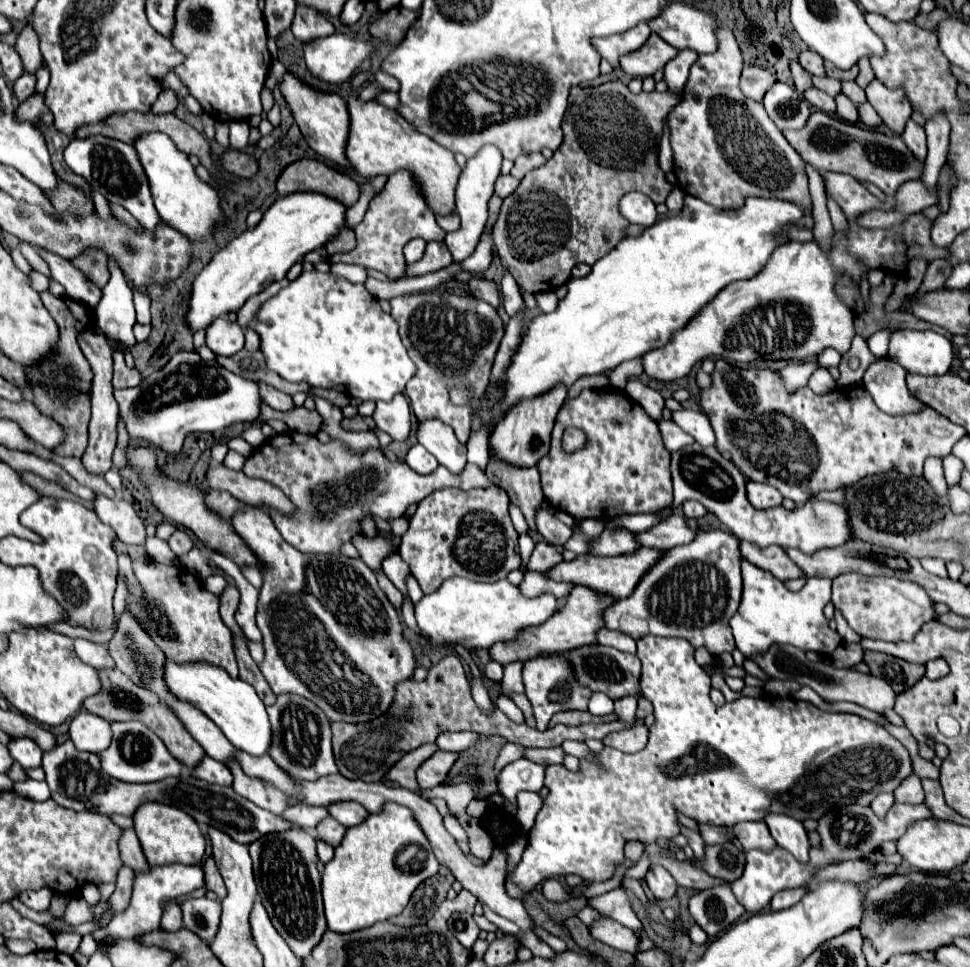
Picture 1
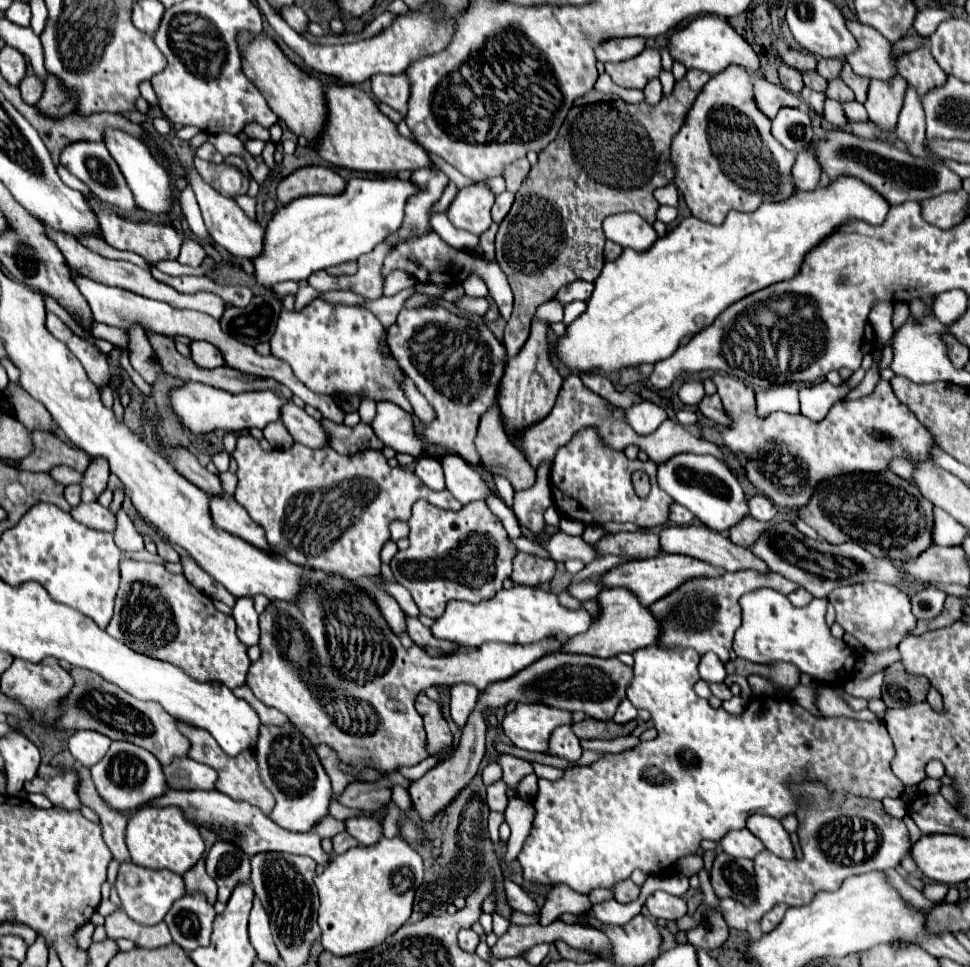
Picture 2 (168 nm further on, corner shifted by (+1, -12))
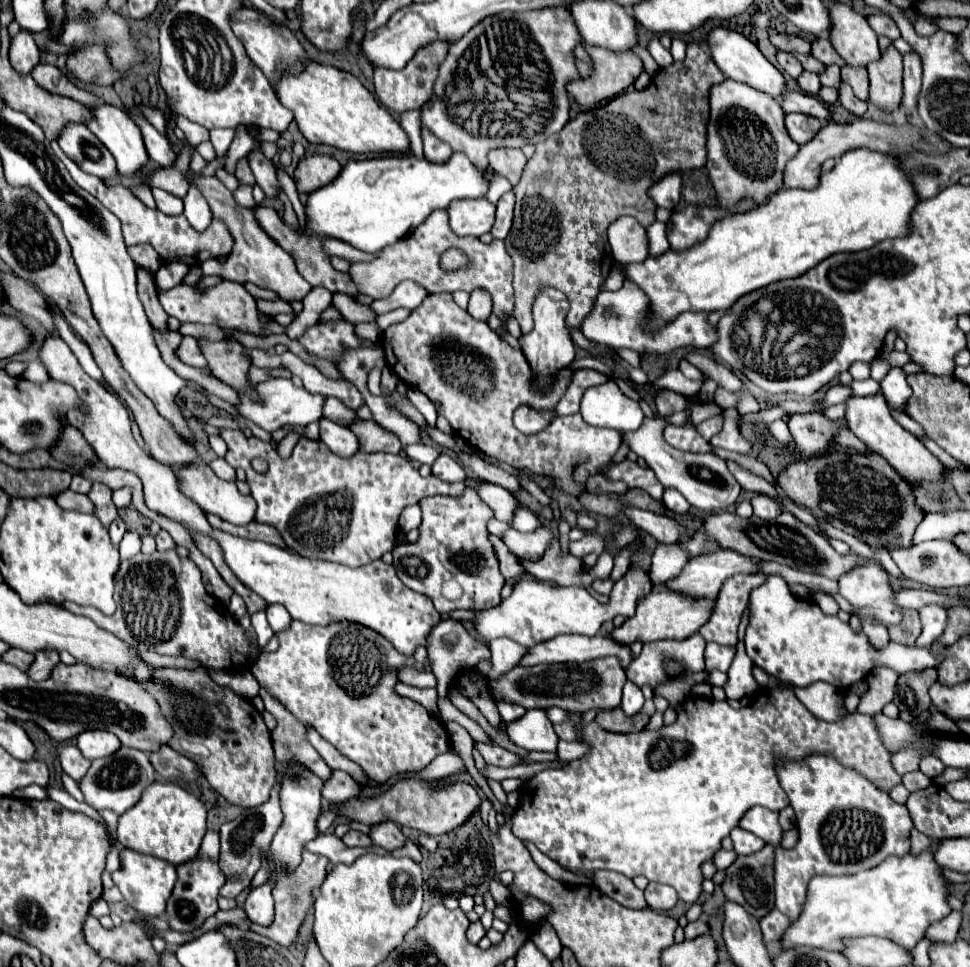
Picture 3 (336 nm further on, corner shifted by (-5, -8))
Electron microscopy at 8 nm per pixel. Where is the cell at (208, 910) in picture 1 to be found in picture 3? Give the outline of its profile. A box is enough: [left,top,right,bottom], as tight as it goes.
[166,856,226,932]

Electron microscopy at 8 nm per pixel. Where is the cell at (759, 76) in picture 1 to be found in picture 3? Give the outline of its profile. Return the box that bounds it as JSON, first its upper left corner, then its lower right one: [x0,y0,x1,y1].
[780,90,832,122]

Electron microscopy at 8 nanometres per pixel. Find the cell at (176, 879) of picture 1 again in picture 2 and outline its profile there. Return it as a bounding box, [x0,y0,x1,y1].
[116,864,186,926]

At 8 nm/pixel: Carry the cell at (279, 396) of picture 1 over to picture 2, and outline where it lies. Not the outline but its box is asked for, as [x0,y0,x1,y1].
[280,402,326,448]

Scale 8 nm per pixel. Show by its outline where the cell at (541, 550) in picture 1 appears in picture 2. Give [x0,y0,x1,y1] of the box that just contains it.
[512,552,556,586]

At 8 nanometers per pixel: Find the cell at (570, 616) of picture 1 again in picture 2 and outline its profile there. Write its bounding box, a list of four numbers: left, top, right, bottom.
[562,588,658,658]

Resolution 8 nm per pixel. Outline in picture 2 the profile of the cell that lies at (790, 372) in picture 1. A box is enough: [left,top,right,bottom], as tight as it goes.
[756,384,800,416]

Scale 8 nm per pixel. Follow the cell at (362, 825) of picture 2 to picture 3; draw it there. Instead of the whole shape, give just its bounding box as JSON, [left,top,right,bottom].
[370,822,406,852]

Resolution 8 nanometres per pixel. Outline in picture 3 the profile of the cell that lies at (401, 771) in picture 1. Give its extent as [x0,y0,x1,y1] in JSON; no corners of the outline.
[322,770,360,804]

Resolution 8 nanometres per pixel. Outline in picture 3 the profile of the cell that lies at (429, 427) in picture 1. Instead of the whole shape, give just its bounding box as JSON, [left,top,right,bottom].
[478,482,520,524]

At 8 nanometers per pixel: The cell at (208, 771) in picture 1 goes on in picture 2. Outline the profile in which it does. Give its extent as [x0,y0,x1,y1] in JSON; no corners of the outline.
[164,758,218,790]

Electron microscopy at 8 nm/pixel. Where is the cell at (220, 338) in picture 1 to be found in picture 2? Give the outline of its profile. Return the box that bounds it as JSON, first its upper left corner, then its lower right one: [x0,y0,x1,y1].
[190,342,224,368]

